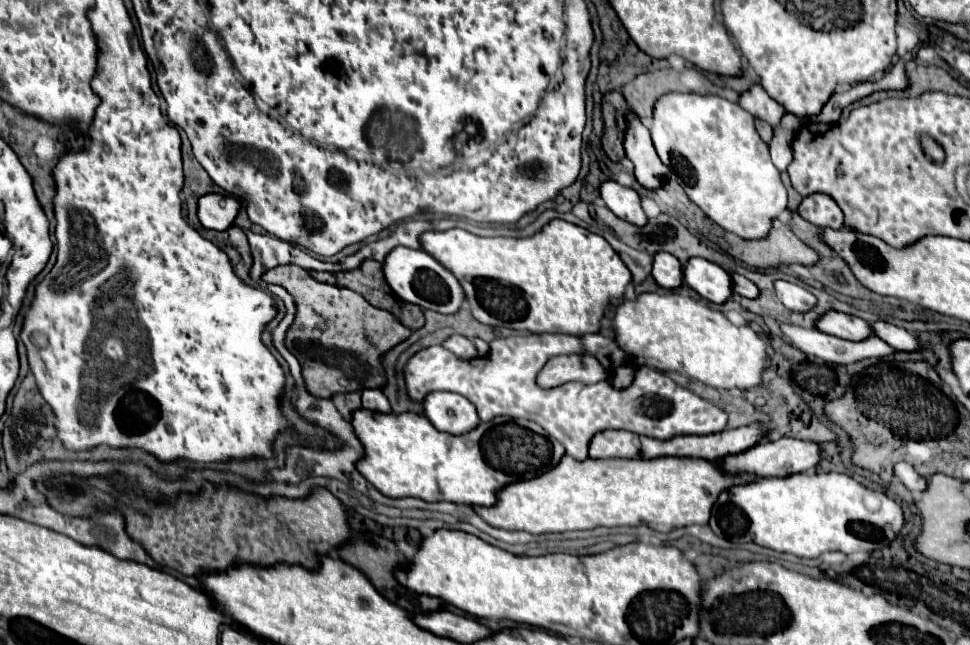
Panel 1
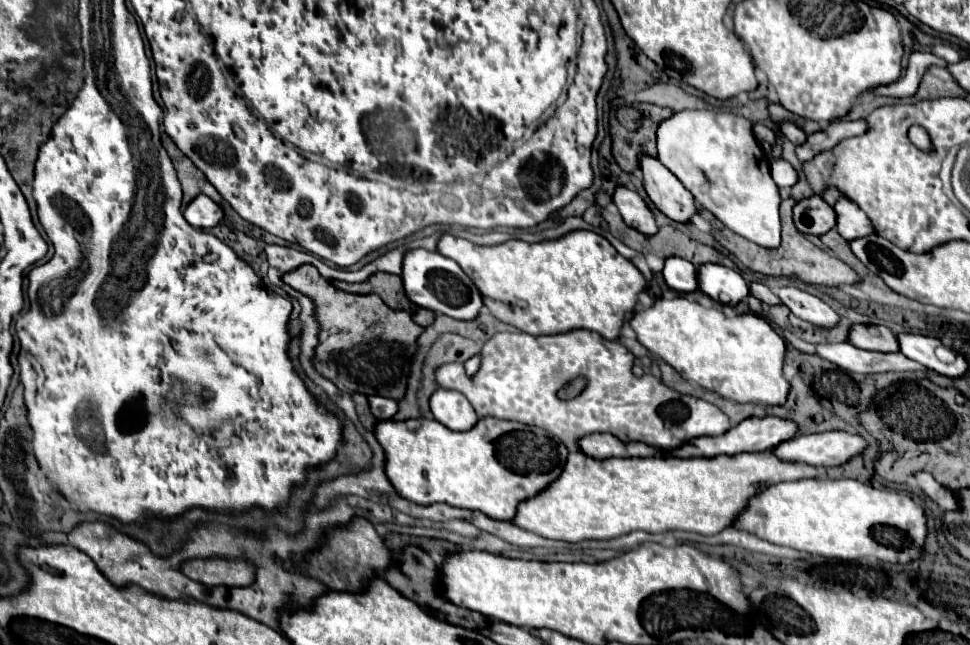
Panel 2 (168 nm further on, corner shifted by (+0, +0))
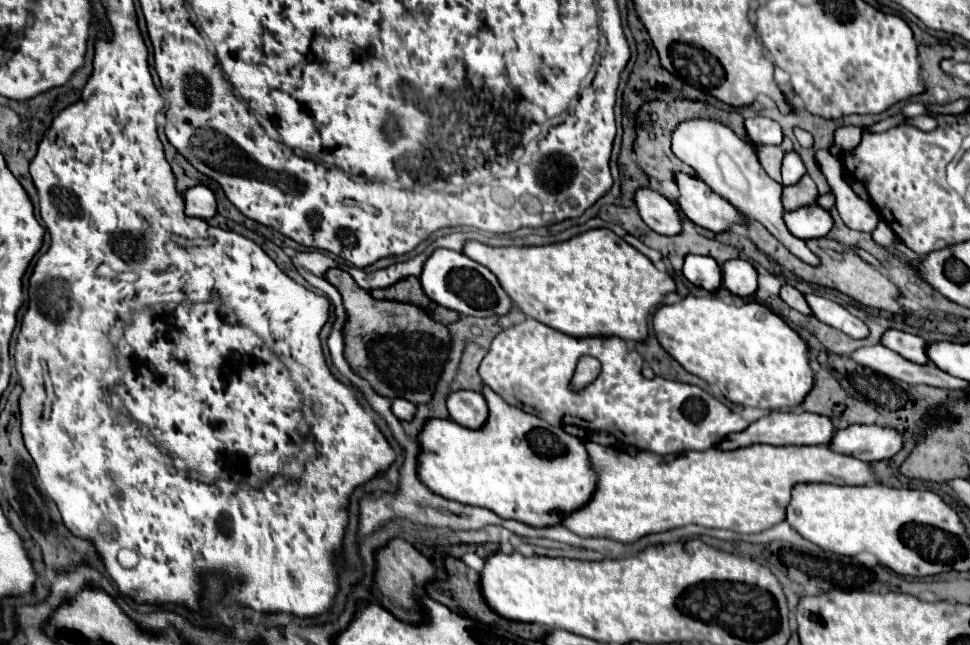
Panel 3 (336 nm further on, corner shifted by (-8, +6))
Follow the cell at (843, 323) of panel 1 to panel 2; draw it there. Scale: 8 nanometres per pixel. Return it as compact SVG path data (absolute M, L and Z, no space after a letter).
M852 325L848 341L860 349L882 351L882 353L898 351L896 335L882 325Z

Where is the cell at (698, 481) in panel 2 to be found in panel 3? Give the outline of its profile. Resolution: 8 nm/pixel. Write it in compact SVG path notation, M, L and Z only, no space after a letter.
M590 441L586 449L598 471L598 489L586 507L564 517L564 527L584 537L606 537L620 543L634 543L644 535L690 523L760 533L784 521L790 491L798 483L868 485L876 481L868 463L834 453L828 445L750 445L734 451L706 449L664 457L650 451L628 455Z

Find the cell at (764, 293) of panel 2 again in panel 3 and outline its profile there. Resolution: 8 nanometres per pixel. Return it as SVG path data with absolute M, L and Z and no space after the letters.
M784 285L784 287L780 289L780 297L782 297L782 301L788 303L792 309L796 309L796 311L800 311L800 313L804 313L804 315L812 315L812 309L810 309L810 305L806 303L804 295L802 295L798 289L794 289L792 285Z

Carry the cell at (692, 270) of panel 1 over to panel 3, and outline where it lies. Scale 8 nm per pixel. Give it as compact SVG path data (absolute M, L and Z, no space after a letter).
M732 259L732 261L724 263L722 269L724 269L724 285L728 287L730 293L740 295L740 297L748 297L756 291L758 273L748 261Z

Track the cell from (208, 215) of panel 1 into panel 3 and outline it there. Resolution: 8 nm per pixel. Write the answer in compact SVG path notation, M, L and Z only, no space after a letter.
M196 185L184 191L184 213L188 217L198 217L198 219L210 219L216 215L216 199L210 187L206 185Z

